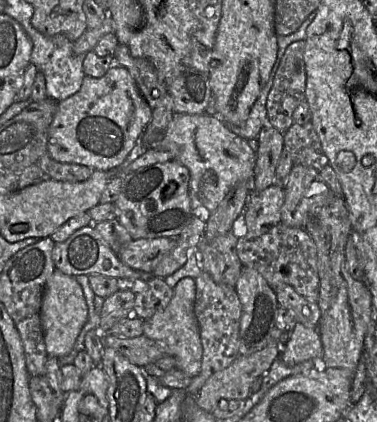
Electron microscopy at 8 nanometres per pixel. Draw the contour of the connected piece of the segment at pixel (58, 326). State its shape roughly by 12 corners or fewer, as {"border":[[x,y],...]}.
{"border":[[55,269],[40,320],[48,356],[73,350],[88,320],[76,278]]}

